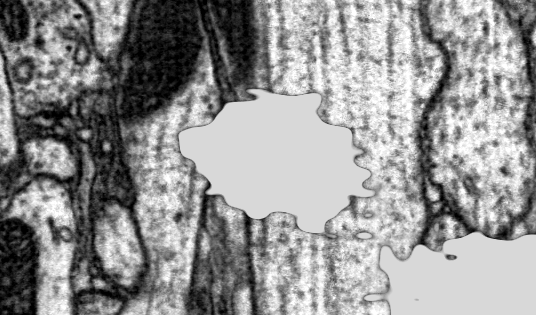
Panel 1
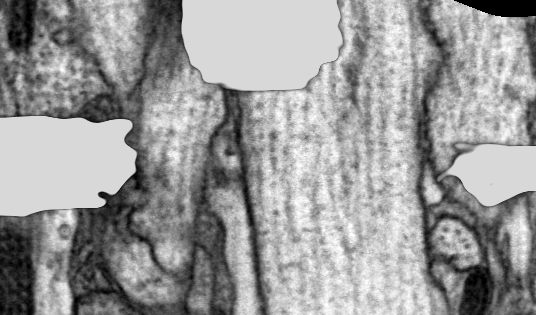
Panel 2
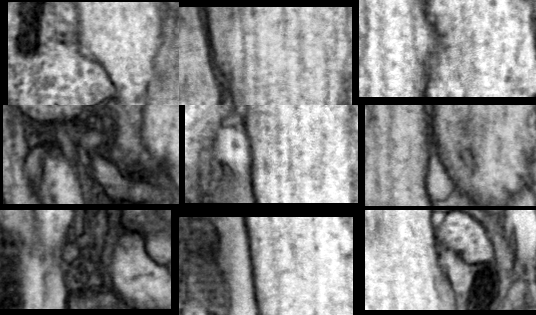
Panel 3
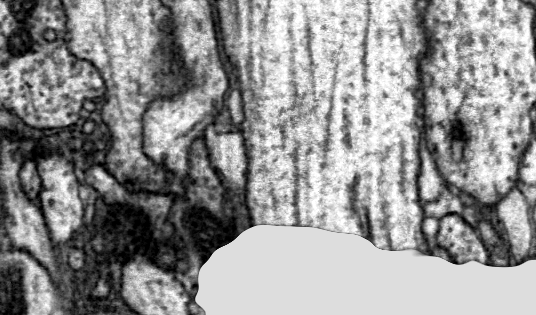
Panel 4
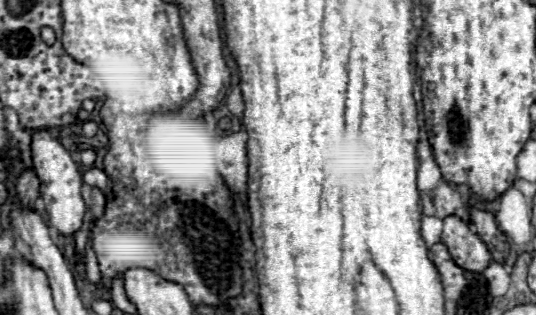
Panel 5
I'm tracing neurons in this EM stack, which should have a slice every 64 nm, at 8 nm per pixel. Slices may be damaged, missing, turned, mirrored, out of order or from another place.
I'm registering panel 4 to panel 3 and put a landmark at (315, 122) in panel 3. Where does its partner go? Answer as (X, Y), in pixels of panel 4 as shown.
(309, 129)

